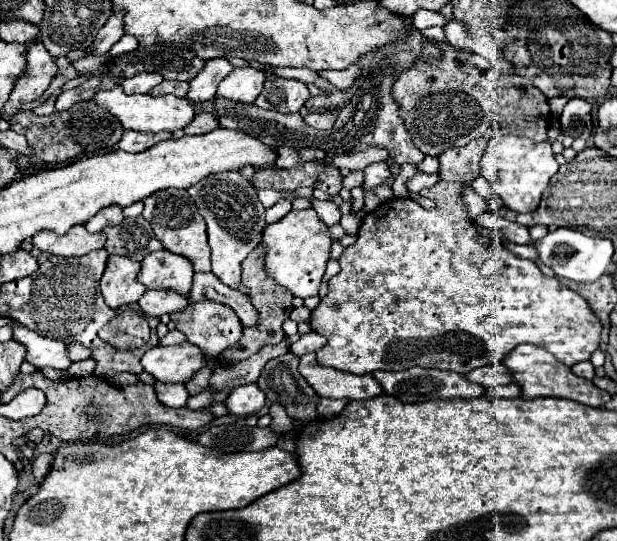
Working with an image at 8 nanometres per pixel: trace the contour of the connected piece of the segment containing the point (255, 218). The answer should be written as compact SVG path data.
M226 171L210 175L210 191L208 191L208 179L202 179L188 189L188 195L194 199L202 219L208 225L208 243L212 249L212 273L224 285L246 293L244 287L240 287L240 263L260 243L262 227L266 225L264 205L256 195L256 187L240 171Z

